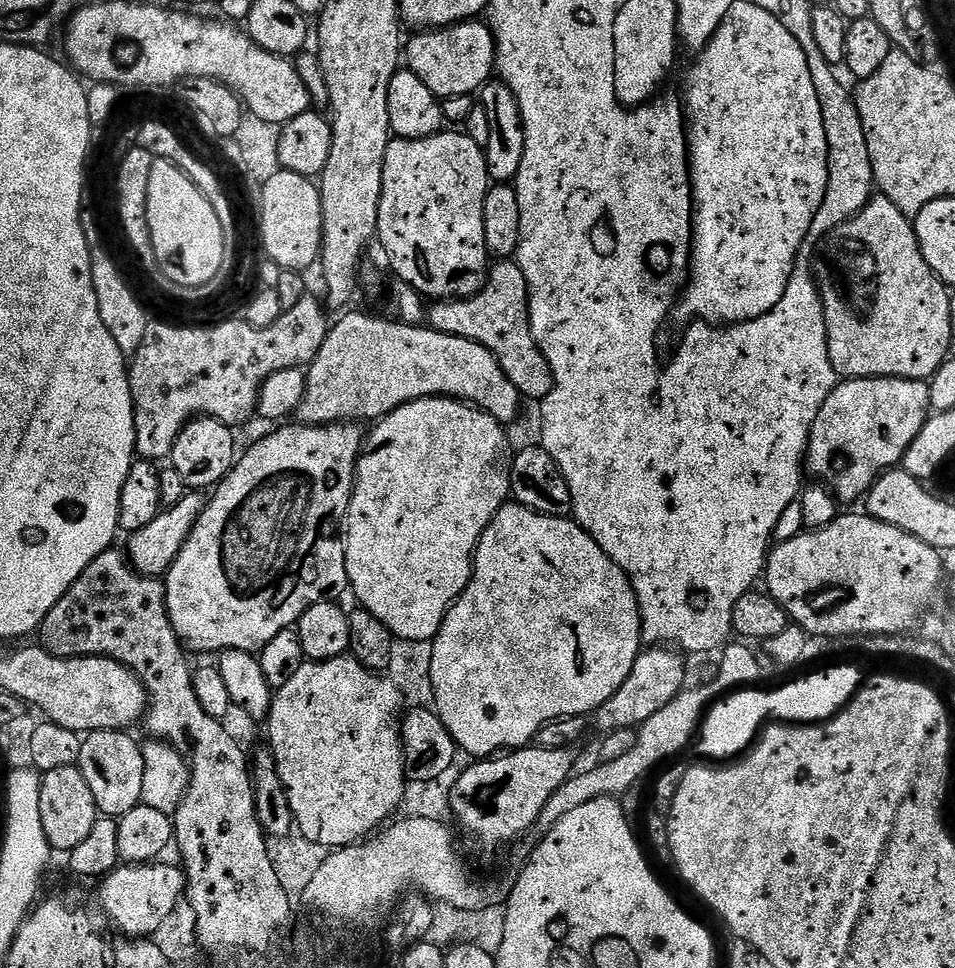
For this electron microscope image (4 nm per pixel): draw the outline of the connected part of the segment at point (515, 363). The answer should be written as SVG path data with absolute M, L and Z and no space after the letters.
M504 258L491 265L484 289L473 296L433 303L427 309L427 327L478 342L498 358L506 378L514 382L525 401L544 400L556 387L550 362L534 342L528 317L528 283L515 259Z

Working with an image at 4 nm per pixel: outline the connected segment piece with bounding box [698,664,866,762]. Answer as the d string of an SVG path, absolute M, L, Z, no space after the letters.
M836 664L833 668L826 669L825 672L812 672L809 676L800 676L797 680L792 680L789 684L782 685L781 688L770 689L769 692L752 692L756 690L733 691L723 698L717 699L715 703L709 707L698 729L700 752L702 755L709 756L709 758L712 759L709 761L728 762L733 758L739 757L741 754L747 753L749 749L753 747L758 733L769 721L787 722L793 726L827 722L851 702L852 697L860 691L865 680L866 676L863 676L854 665Z

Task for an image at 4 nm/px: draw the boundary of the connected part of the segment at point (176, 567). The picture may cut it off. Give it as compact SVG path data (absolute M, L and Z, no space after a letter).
M292 422L287 426L277 428L280 429L270 433L269 436L262 437L245 456L243 453L233 464L232 471L216 485L214 491L207 497L204 513L198 518L194 530L190 530L178 558L172 563L166 574L164 589L166 590L170 622L178 634L180 643L189 653L213 652L213 654L219 654L230 648L253 654L259 653L260 649L266 646L266 642L270 642L270 638L275 638L282 630L299 624L302 614L306 614L306 610L310 610L310 606L339 601L341 599L339 596L343 592L349 591L342 525L348 515L352 488L356 484L356 463L360 461L360 453L366 439L365 433L363 431L360 433L361 425L356 422L339 424Z

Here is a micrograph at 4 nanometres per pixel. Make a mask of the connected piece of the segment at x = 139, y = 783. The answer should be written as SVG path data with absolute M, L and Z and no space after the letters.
M127 731L87 733L82 739L79 770L94 794L97 813L104 818L119 818L140 805L143 788L143 750L141 741Z

